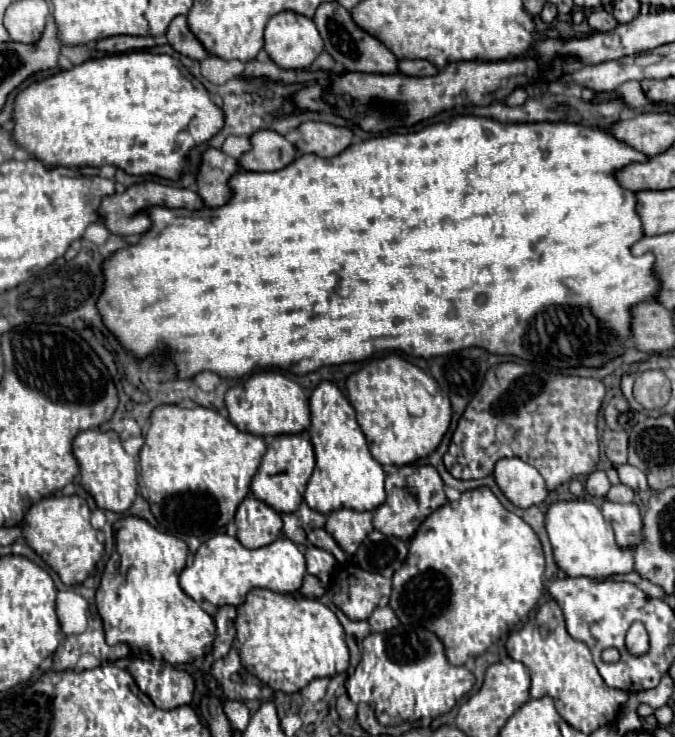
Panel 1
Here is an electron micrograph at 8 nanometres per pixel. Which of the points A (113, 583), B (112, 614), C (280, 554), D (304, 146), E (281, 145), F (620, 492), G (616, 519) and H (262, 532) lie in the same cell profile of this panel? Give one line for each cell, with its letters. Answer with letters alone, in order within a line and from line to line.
A B
C
D
E
F
G
H

